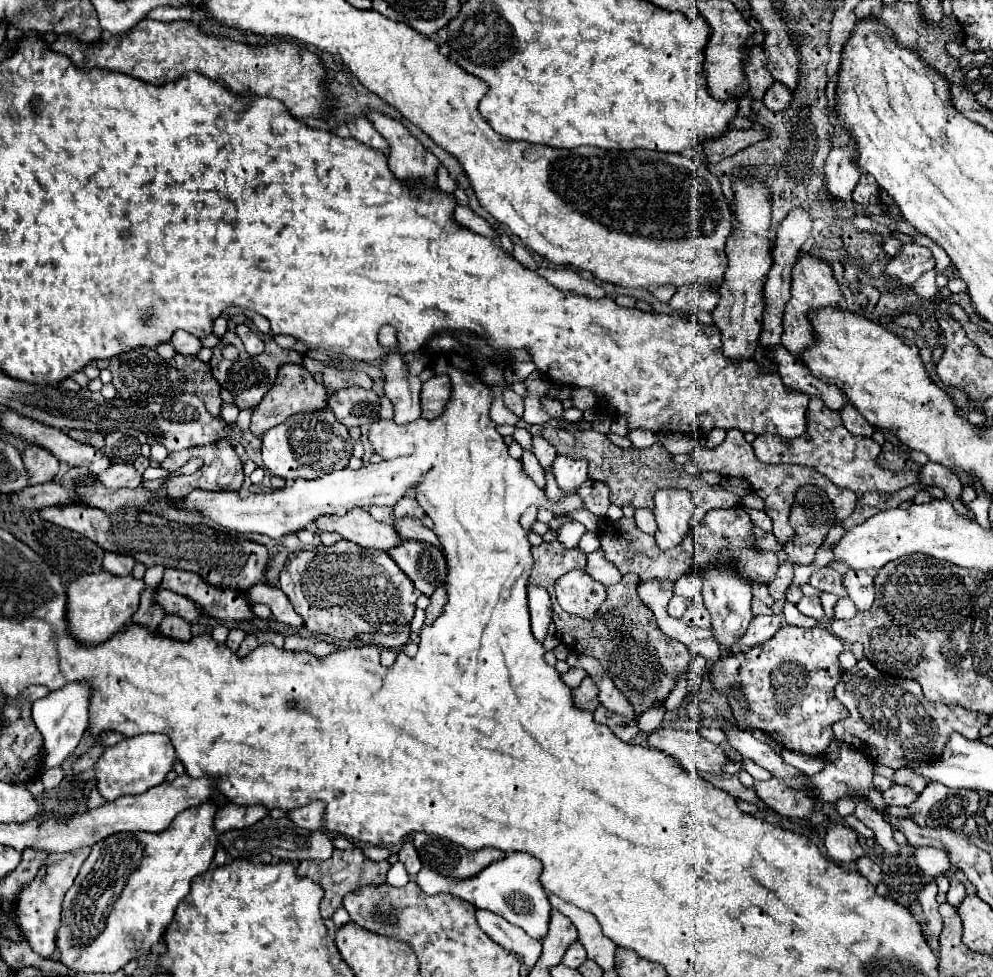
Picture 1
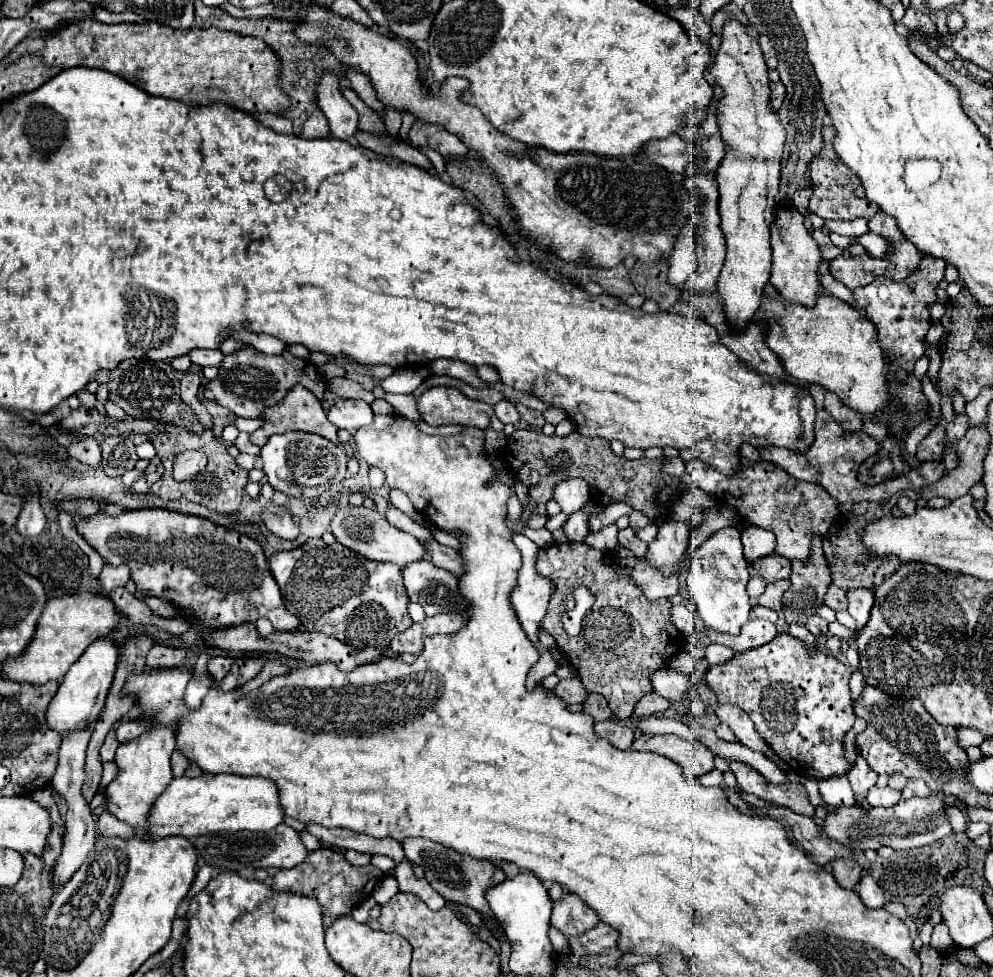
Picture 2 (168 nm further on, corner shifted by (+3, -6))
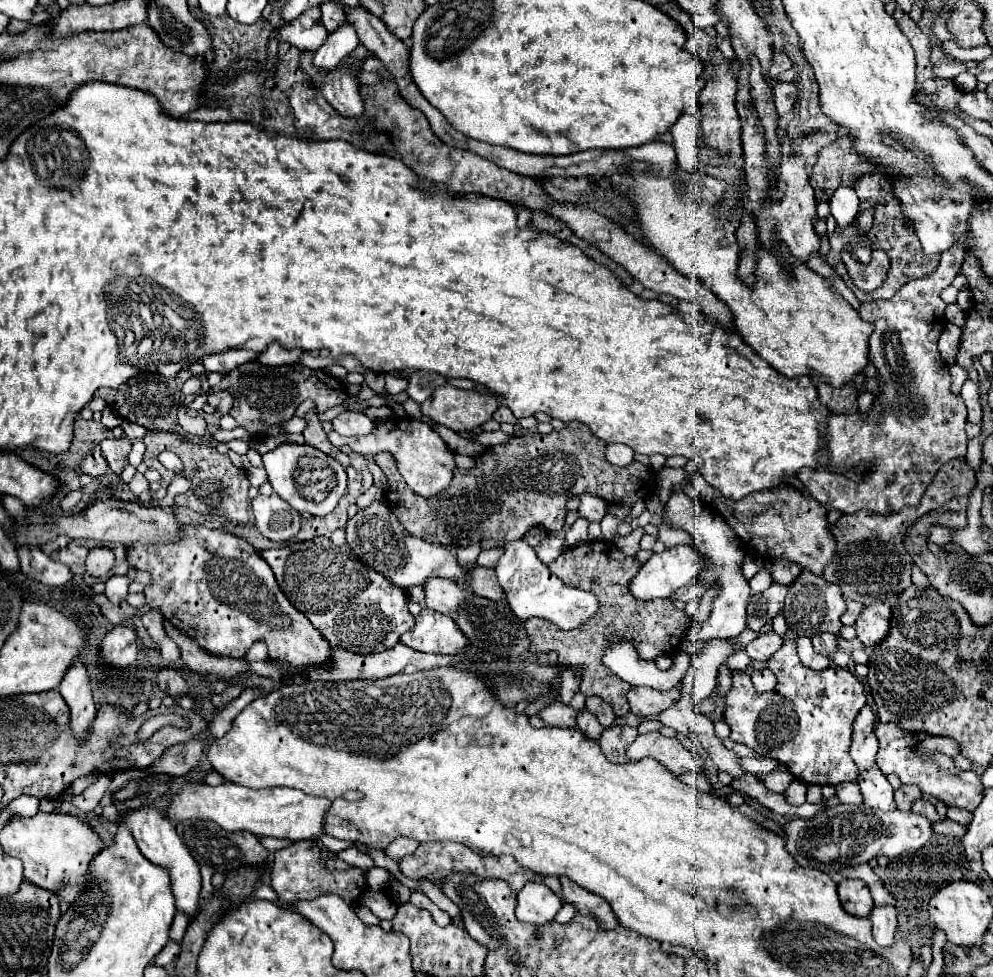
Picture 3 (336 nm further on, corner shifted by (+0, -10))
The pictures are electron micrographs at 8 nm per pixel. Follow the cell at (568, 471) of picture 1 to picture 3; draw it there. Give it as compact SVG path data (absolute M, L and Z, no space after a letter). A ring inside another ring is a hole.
M580 494L580 506L578 506L578 514L590 522L600 522L606 514L606 502L598 496L592 494Z

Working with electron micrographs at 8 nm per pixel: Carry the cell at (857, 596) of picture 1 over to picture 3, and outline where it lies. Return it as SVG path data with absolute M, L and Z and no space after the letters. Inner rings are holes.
M876 602L874 606L866 606L856 622L858 640L864 646L878 644L890 628L890 604Z

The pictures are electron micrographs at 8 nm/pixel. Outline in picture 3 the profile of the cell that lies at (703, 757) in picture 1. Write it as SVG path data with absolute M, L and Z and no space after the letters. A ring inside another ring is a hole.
M660 732L640 734L634 740L634 744L626 750L626 754L630 760L642 760L646 756L656 758L676 776L694 772L702 764L702 760L694 752L684 748L676 738L666 738Z

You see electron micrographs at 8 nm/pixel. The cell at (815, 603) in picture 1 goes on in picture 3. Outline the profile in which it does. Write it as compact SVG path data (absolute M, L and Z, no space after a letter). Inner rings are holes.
M818 634L818 636L812 638L812 644L824 656L832 656L836 652L836 638L834 638L834 634Z

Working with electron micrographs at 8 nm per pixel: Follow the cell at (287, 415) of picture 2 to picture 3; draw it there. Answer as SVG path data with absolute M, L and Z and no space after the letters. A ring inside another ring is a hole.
M312 408L310 412L306 412L304 420L306 420L306 428L304 428L302 434L304 434L306 444L310 444L310 446L322 450L324 454L336 458L342 466L350 466L350 462L348 462L348 454L344 454L340 448L336 448L336 446L330 444L326 432L324 432L324 428L322 428L322 422L318 420L318 410Z

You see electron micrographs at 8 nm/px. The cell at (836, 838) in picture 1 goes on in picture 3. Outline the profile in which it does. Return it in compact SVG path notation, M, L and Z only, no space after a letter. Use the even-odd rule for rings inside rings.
M842 880L838 884L838 896L842 908L852 916L868 916L874 906L868 886L860 880Z

